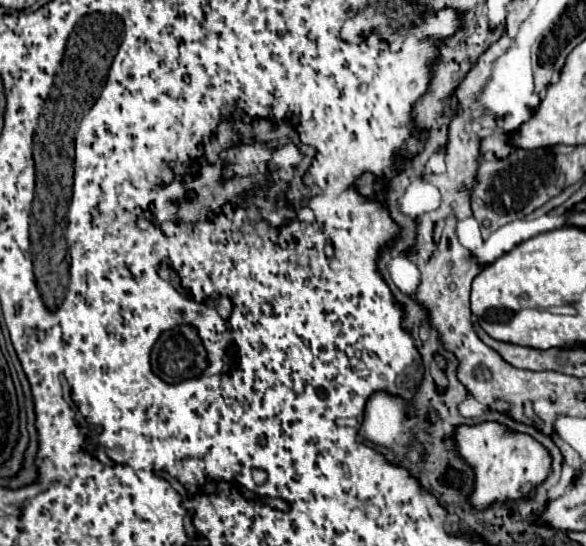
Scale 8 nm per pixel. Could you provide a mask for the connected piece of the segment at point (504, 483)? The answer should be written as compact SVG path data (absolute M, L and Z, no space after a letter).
M482 423L482 425L462 425L456 429L454 433L456 437L456 445L460 455L476 469L476 489L472 493L472 505L476 509L486 509L490 507L494 501L510 501L510 499L522 499L522 497L530 497L534 493L534 489L548 477L550 473L550 453L530 435L524 433L510 433L504 425L500 423Z

